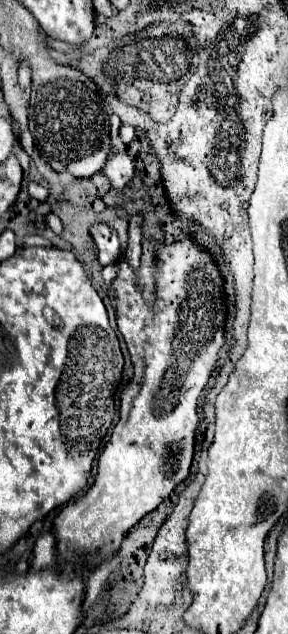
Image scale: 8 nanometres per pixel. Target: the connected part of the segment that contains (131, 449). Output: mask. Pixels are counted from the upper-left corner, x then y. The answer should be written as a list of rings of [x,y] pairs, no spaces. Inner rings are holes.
[[[114,217],[108,223],[110,229],[118,233],[122,251],[118,257],[118,275],[112,283],[116,297],[116,315],[118,329],[128,345],[128,349],[138,349],[142,357],[142,379],[136,393],[130,397],[128,413],[126,403],[122,407],[120,421],[114,427],[110,441],[104,447],[104,453],[98,459],[98,473],[94,485],[74,503],[68,503],[54,519],[54,531],[58,539],[58,561],[66,563],[76,557],[76,551],[86,557],[86,565],[100,563],[106,555],[116,553],[126,531],[134,527],[144,515],[154,511],[178,483],[186,481],[194,445],[196,445],[196,429],[200,425],[198,415],[198,399],[212,375],[218,367],[218,361],[226,347],[226,291],[224,277],[218,269],[216,259],[200,245],[192,233],[182,231],[182,237],[176,243],[160,243],[154,237],[142,239],[142,259],[140,269],[132,269],[126,261],[128,247],[128,221],[122,217]]]

